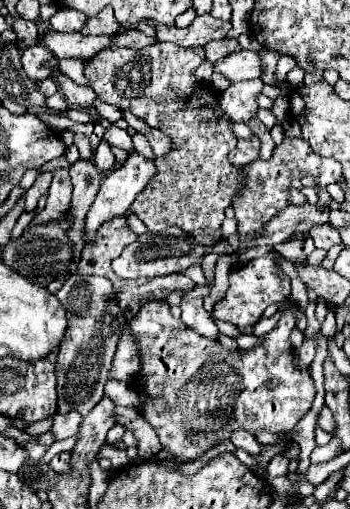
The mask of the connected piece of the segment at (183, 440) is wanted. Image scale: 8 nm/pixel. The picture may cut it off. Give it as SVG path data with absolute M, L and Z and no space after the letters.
M166 301L142 305L128 327L140 351L140 375L134 389L144 401L144 419L160 437L162 449L178 463L202 457L240 429L290 433L312 407L314 379L308 371L294 367L288 337L294 313L286 313L264 341L248 351L228 351L220 343L196 335L172 317Z

